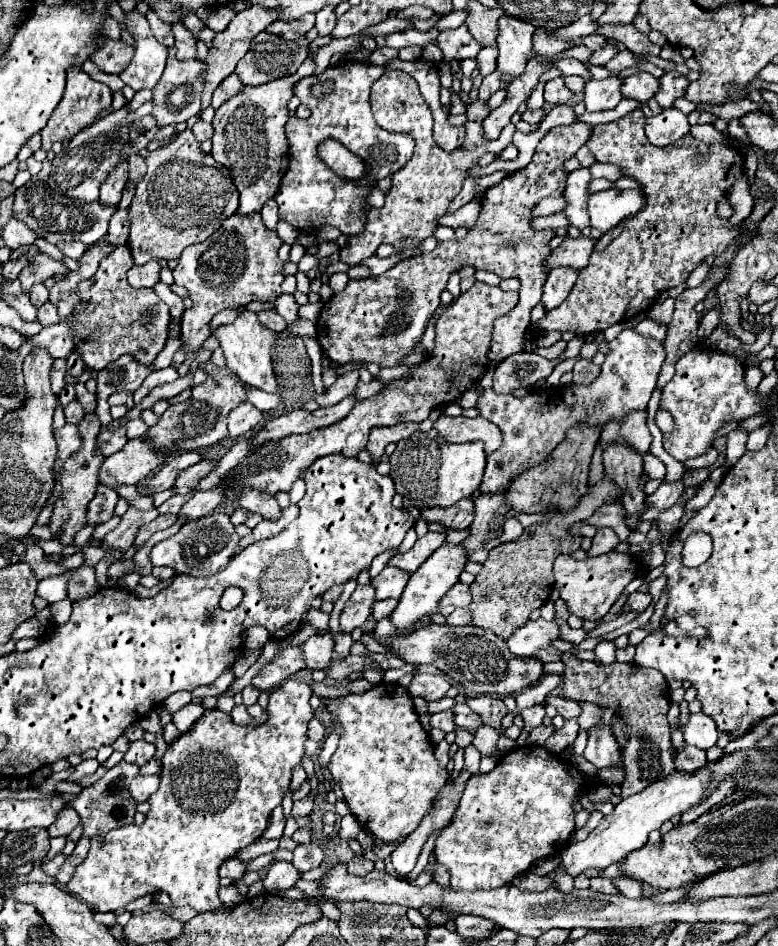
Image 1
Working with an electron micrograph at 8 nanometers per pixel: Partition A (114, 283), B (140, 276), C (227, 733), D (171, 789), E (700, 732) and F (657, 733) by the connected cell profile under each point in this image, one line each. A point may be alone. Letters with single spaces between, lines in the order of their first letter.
A
B
C D
E
F

